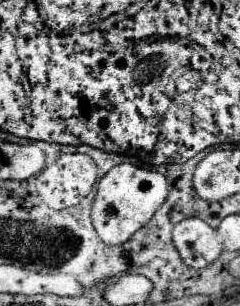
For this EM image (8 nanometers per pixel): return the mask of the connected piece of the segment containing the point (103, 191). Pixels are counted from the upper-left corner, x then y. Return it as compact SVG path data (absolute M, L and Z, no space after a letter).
M129 162L117 164L99 180L97 198L91 210L93 226L105 244L123 244L151 220L151 216L165 202L165 198L167 180L161 172L141 168Z

